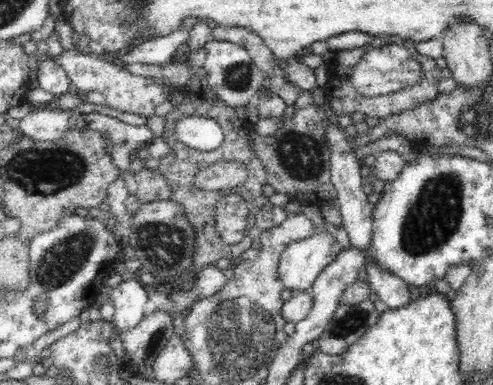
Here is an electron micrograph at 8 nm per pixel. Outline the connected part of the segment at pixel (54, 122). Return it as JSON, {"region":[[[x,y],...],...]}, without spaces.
{"region":[[[36,103],[32,112],[19,120],[20,134],[38,141],[62,139],[66,134],[68,120],[74,113],[72,109],[50,111],[42,107],[41,103]]]}

